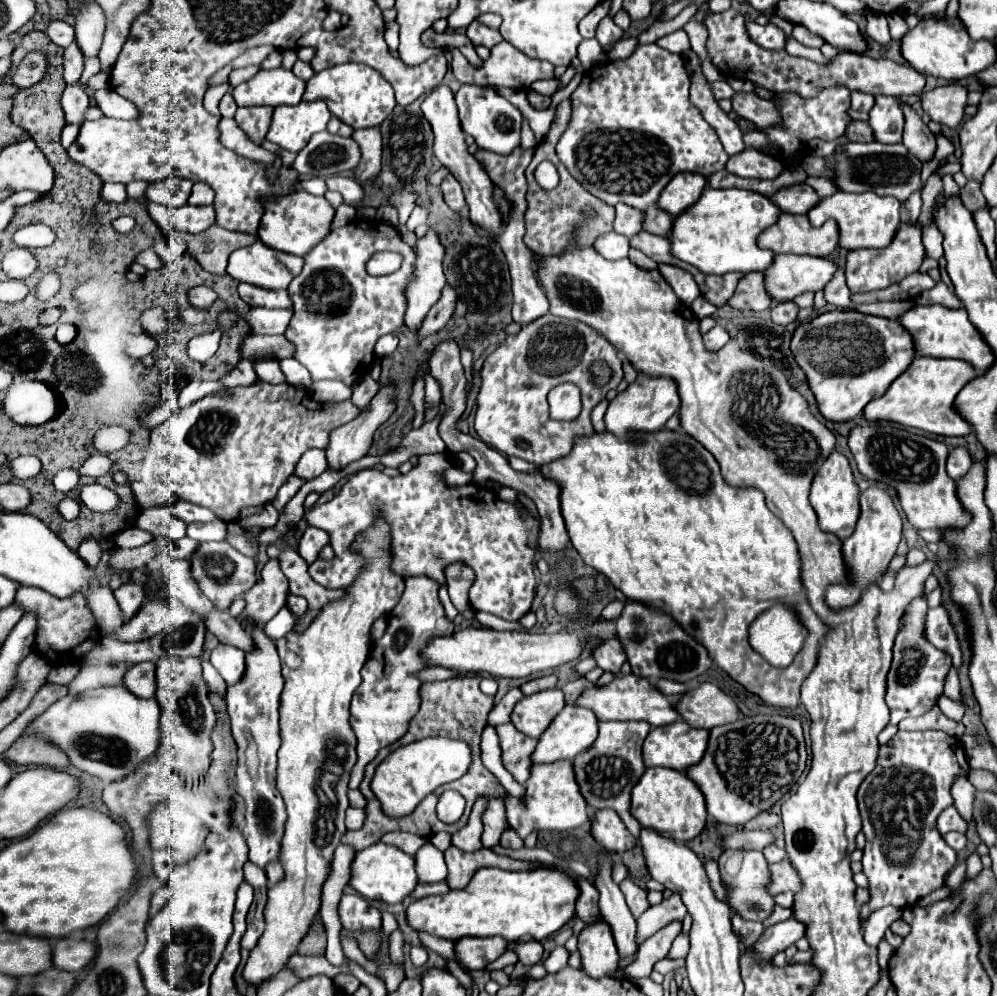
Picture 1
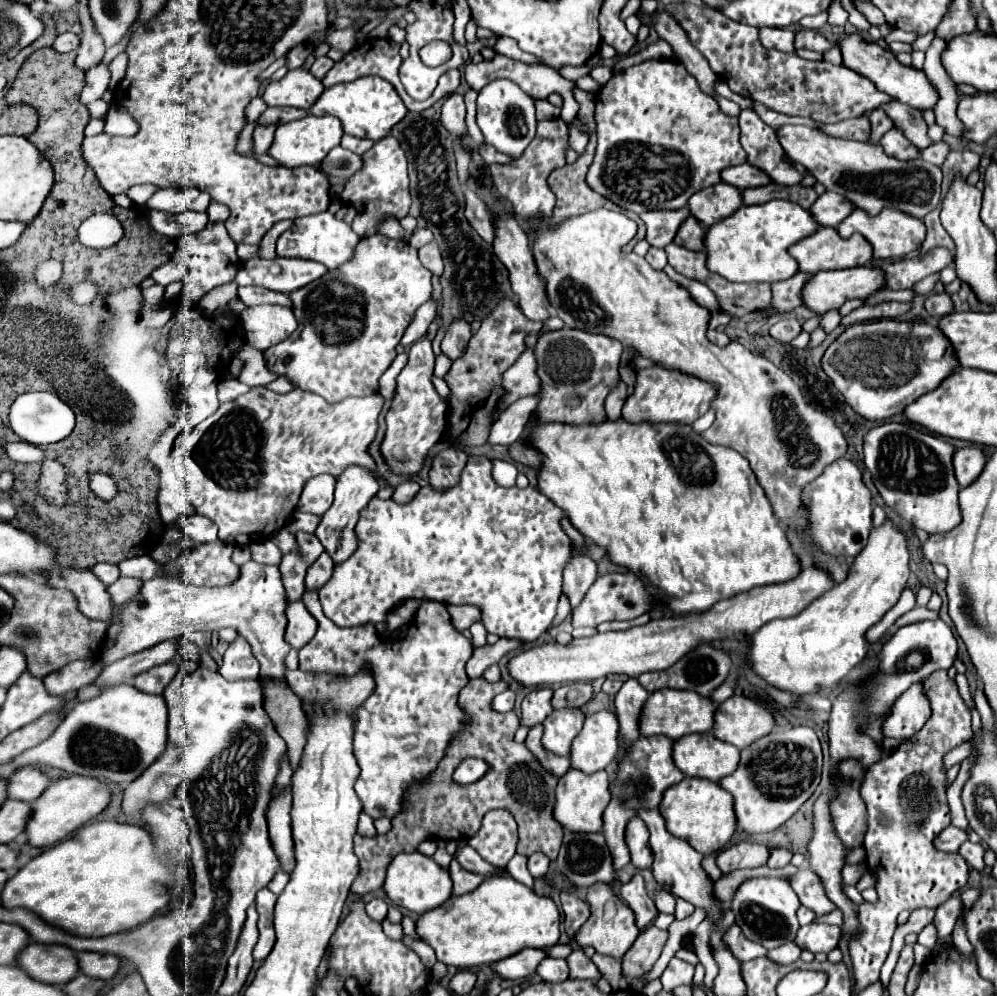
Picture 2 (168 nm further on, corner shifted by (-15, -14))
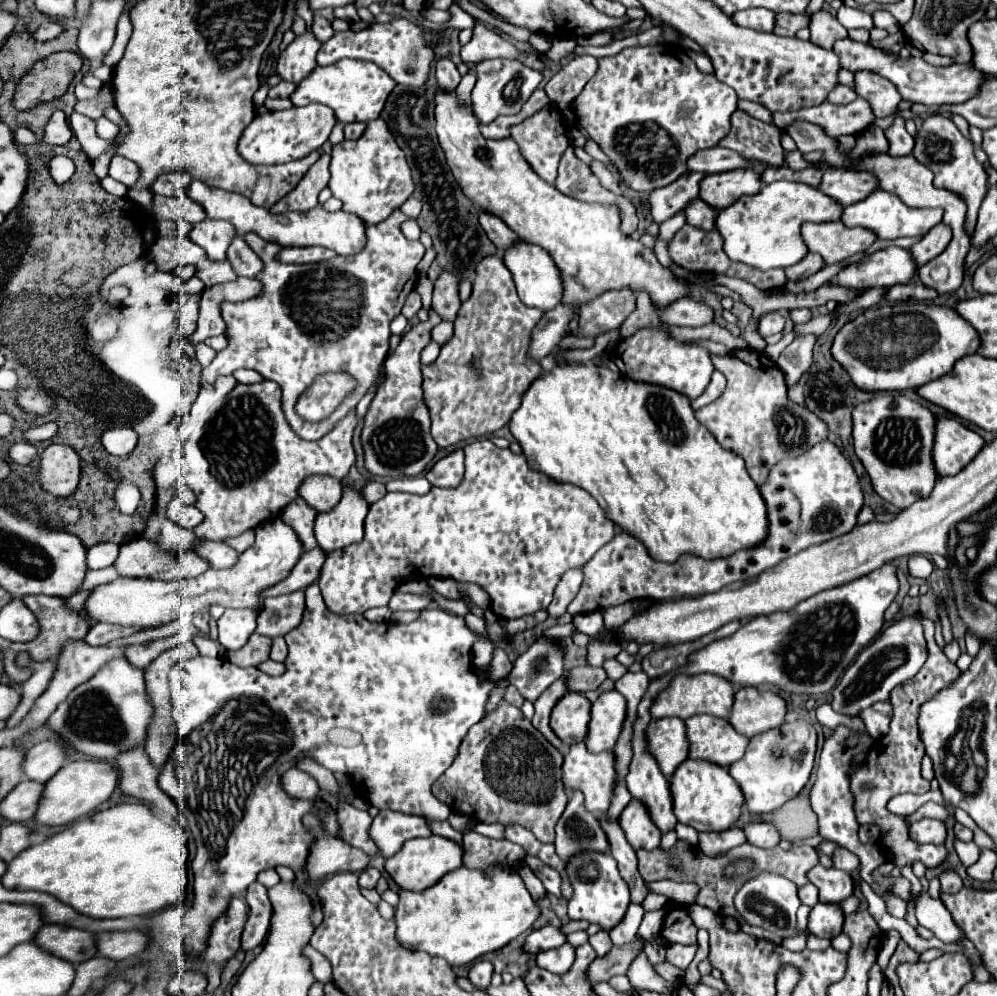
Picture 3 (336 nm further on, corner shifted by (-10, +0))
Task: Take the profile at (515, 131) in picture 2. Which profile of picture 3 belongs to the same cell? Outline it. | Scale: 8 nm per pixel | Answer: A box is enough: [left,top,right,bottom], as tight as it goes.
[472,58,544,124]

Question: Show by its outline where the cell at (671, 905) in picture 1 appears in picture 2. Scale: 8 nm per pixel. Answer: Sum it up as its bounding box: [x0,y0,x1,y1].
[623,926,667,978]

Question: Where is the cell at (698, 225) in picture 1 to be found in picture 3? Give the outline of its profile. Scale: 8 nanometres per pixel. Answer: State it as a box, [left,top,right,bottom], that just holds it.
[716,182,842,270]

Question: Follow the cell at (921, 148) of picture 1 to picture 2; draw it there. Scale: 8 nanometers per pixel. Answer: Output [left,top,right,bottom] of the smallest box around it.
[881,100,933,148]

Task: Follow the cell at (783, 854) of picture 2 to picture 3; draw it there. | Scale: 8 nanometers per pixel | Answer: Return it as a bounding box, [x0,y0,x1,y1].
[742,822,780,848]

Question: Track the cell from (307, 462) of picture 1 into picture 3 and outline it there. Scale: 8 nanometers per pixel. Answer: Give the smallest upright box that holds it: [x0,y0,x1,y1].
[300,476,342,512]

